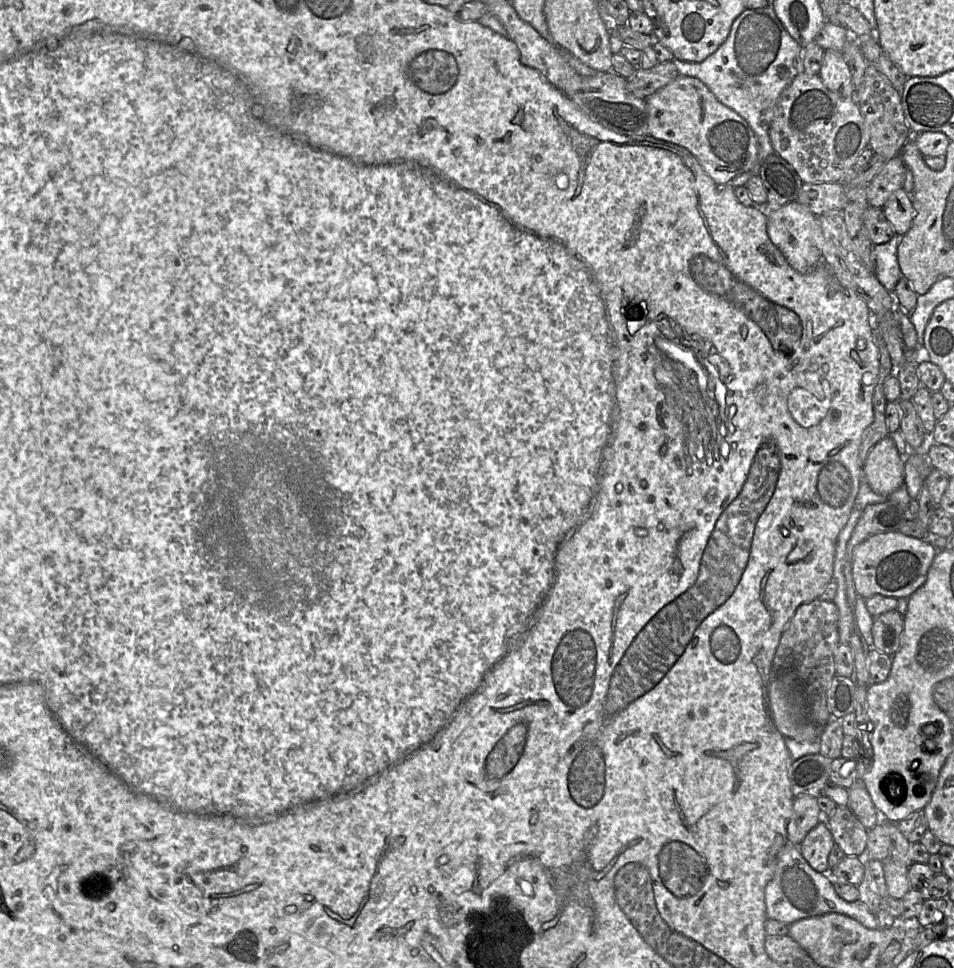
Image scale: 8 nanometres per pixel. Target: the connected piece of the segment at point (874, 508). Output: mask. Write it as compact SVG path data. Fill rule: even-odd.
M887 501L868 505L862 512L847 543L844 566L847 602L853 610L858 597L852 579L854 548L872 535L897 531L898 527L905 521L904 510Z

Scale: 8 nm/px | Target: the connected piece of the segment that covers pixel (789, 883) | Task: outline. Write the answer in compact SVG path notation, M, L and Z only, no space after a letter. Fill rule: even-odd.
M786 843L778 855L774 875L765 888L765 904L768 919L790 925L800 919L828 913L847 915L868 929L879 928L876 914L860 900L847 902L838 896L828 874L815 871L802 856L799 846Z

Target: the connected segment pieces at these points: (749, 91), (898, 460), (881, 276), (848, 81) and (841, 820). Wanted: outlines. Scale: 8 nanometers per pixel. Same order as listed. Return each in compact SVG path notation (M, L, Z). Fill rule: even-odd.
M772 6L745 9L734 20L727 39L701 62L673 59L680 75L702 81L725 106L742 116L754 131L759 145L755 165L729 183L732 188L745 186L752 176L760 173L764 160L775 153L769 129L782 91L804 71L802 49L778 19Z
M890 436L879 441L863 465L863 477L877 494L889 496L904 484L905 461Z
M896 234L890 241L883 244L874 244L873 254L875 260L875 275L879 282L888 290L893 292L902 277L898 263L898 245L902 235Z
M824 50L823 61L818 75L830 91L843 98L854 97L852 76L841 51Z
M838 806L829 816L823 816L834 842L846 856L864 857L868 829L848 806Z

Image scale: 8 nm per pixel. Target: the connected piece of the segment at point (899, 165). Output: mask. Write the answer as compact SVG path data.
M901 156L888 160L866 187L869 206L882 208L895 191L903 189L906 171Z

